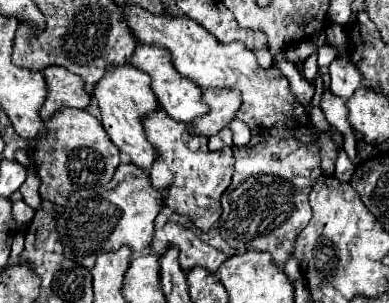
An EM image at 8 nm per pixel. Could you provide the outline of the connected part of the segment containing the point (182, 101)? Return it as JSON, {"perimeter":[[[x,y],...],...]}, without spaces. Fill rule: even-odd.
{"perimeter":[[[139,44],[137,50],[133,52],[133,58],[129,60],[133,68],[143,70],[151,76],[151,88],[161,104],[161,108],[165,108],[165,112],[177,120],[177,122],[191,122],[199,116],[203,116],[207,112],[207,106],[201,102],[201,88],[195,86],[189,78],[181,76],[175,66],[171,64],[171,54],[159,46],[149,46],[149,44]]]}

